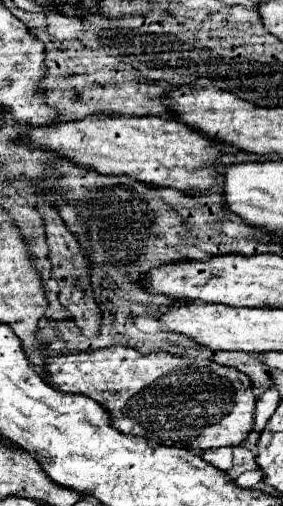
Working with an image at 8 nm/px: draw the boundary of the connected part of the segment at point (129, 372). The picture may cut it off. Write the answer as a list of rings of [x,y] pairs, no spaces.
[[[109,346],[77,354],[49,356],[45,360],[43,380],[61,392],[85,394],[93,398],[97,404],[107,408],[107,412],[111,412],[111,422],[125,434],[147,436],[163,446],[187,448],[191,452],[243,444],[251,432],[257,402],[251,380],[235,368],[219,366],[207,358],[185,358],[173,356],[169,352],[141,354],[127,346]]]

